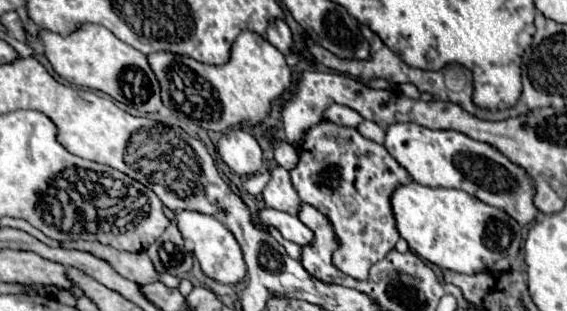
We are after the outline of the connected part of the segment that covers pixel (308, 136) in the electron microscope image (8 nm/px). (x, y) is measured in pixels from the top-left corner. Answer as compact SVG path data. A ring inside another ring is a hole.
M328 120L318 122L304 134L298 156L300 156L298 164L290 170L292 186L298 192L302 202L314 206L330 220L338 242L338 248L332 254L332 264L340 272L356 280L368 280L370 266L382 260L400 238L392 216L392 208L390 208L390 194L394 192L396 186L406 184L410 180L408 172L388 154L388 150L382 144L364 138L356 128L336 126L334 122L328 122Z

